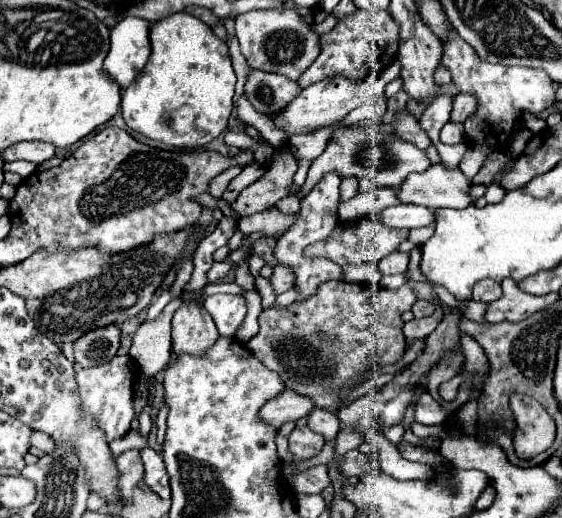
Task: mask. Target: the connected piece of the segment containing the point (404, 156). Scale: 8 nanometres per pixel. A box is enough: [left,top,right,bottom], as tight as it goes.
[298,126,432,198]

